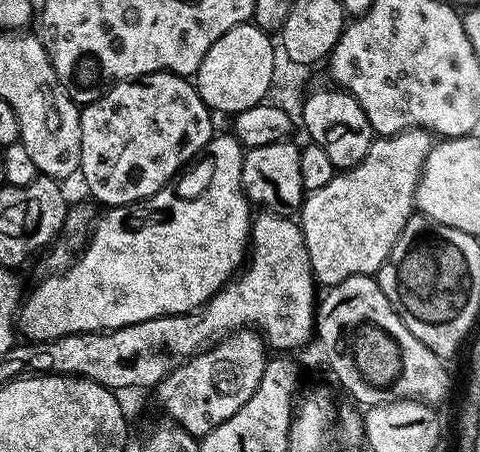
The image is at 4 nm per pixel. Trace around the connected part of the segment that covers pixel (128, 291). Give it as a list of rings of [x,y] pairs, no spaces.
[[[218,132],[218,133],[215,133],[215,134],[214,134],[214,135],[213,135],[213,137],[211,137],[211,139],[210,139],[210,143],[208,143],[208,145],[206,145],[206,148],[205,148],[205,153],[206,153],[206,154],[207,154],[207,155],[209,155],[209,154],[210,154],[210,158],[211,158],[211,160],[212,160],[212,161],[214,161],[214,162],[215,162],[215,166],[214,166],[214,167],[212,167],[212,168],[211,168],[211,170],[210,170],[210,174],[211,174],[211,176],[212,176],[212,177],[214,177],[214,178],[227,178],[227,180],[228,180],[228,181],[230,181],[230,182],[231,182],[231,186],[230,186],[230,187],[226,187],[226,186],[222,186],[222,187],[218,187],[218,182],[217,182],[217,180],[216,180],[216,179],[214,179],[214,178],[210,178],[210,179],[208,179],[208,180],[207,180],[207,182],[206,182],[206,187],[204,187],[204,188],[203,188],[203,190],[202,190],[202,191],[200,191],[200,192],[199,192],[199,194],[198,194],[198,195],[196,195],[196,196],[195,196],[195,198],[181,198],[181,196],[180,196],[180,195],[178,195],[178,194],[173,194],[173,192],[172,192],[172,190],[173,190],[173,189],[170,189],[170,188],[167,188],[167,189],[164,189],[164,190],[161,190],[161,191],[160,191],[160,192],[156,192],[156,193],[155,193],[155,194],[153,194],[153,195],[152,195],[152,196],[148,196],[148,197],[147,197],[147,198],[145,198],[145,199],[144,199],[144,200],[140,200],[140,201],[139,201],[139,202],[133,202],[133,203],[132,203],[132,204],[124,204],[124,205],[123,205],[123,206],[111,206],[111,207],[109,207],[109,209],[107,209],[107,210],[106,210],[106,211],[105,211],[105,213],[106,213],[106,215],[104,215],[104,216],[103,216],[103,218],[102,218],[102,219],[100,219],[100,220],[99,220],[99,222],[98,222],[98,223],[96,223],[96,222],[97,222],[97,221],[95,221],[95,222],[94,222],[94,223],[93,223],[93,226],[94,226],[94,225],[95,225],[95,226],[94,226],[94,231],[92,231],[92,232],[91,232],[91,234],[90,234],[90,239],[88,239],[88,240],[87,240],[87,242],[86,242],[86,247],[84,247],[84,248],[83,248],[83,250],[82,250],[82,255],[80,255],[80,256],[79,256],[79,258],[78,258],[78,259],[76,259],[76,260],[75,260],[75,262],[74,262],[74,263],[72,263],[72,264],[71,264],[71,266],[70,266],[70,267],[68,267],[68,268],[67,268],[67,270],[66,270],[66,271],[64,271],[64,272],[63,272],[63,274],[50,274],[50,275],[48,275],[48,276],[47,276],[47,278],[46,278],[46,279],[44,279],[44,280],[43,280],[43,282],[42,282],[42,283],[40,283],[40,284],[39,284],[39,286],[38,286],[38,287],[36,287],[36,288],[35,288],[35,290],[34,290],[34,291],[32,291],[32,292],[31,292],[31,294],[30,294],[30,291],[29,291],[29,293],[27,293],[27,294],[26,294],[26,295],[25,295],[25,298],[24,298],[24,301],[23,301],[23,303],[22,303],[22,305],[21,305],[21,307],[20,307],[20,309],[19,309],[19,311],[18,311],[18,316],[17,316],[17,319],[16,319],[16,330],[17,330],[17,333],[18,333],[18,334],[19,334],[19,335],[21,335],[21,337],[22,337],[22,334],[23,334],[23,336],[24,336],[24,337],[26,337],[26,338],[23,338],[23,339],[25,339],[25,341],[26,341],[26,342],[27,342],[27,343],[32,343],[32,342],[47,342],[47,341],[48,341],[48,340],[56,340],[56,339],[57,339],[57,338],[63,338],[63,337],[64,337],[64,336],[68,336],[68,335],[69,335],[69,334],[100,334],[100,333],[103,333],[103,332],[105,332],[105,331],[108,331],[108,330],[119,330],[119,329],[120,329],[120,328],[124,328],[124,327],[125,327],[125,326],[131,326],[131,325],[132,325],[132,324],[140,324],[140,323],[141,323],[141,322],[143,322],[143,321],[144,321],[144,320],[152,320],[152,319],[153,319],[153,318],[163,318],[163,317],[164,317],[164,316],[172,316],[172,315],[173,315],[173,314],[192,314],[192,313],[194,313],[194,311],[195,311],[195,310],[199,310],[199,309],[200,309],[200,307],[202,307],[202,306],[203,306],[203,304],[205,304],[205,303],[206,303],[206,302],[207,302],[207,300],[209,300],[209,299],[210,299],[210,297],[211,297],[211,296],[213,296],[213,294],[219,294],[219,293],[220,293],[220,291],[222,291],[222,289],[224,289],[224,288],[225,288],[225,287],[226,287],[226,284],[227,284],[227,282],[229,282],[229,281],[231,281],[231,279],[233,279],[233,278],[234,278],[234,277],[235,277],[235,275],[237,275],[237,274],[238,274],[238,273],[239,273],[239,271],[241,271],[241,270],[242,270],[242,269],[243,269],[243,266],[244,266],[244,263],[245,263],[245,262],[246,262],[246,261],[247,261],[247,258],[248,258],[248,251],[249,251],[249,249],[250,249],[250,247],[251,247],[251,245],[252,245],[252,243],[251,243],[251,240],[250,240],[250,228],[251,228],[251,225],[252,225],[252,213],[251,213],[251,214],[250,214],[250,210],[251,210],[251,211],[252,211],[252,203],[251,203],[251,201],[250,201],[250,199],[249,199],[249,198],[247,198],[247,197],[246,197],[246,192],[245,192],[245,190],[243,190],[243,189],[242,189],[242,167],[241,167],[241,165],[242,165],[242,156],[243,156],[243,153],[244,153],[244,147],[243,147],[243,146],[241,146],[241,145],[240,145],[240,143],[239,143],[239,142],[238,142],[238,139],[237,139],[237,138],[235,138],[235,137],[234,137],[234,135],[233,135],[233,133],[230,133],[230,132],[226,132],[226,134],[221,134],[221,132]]]

